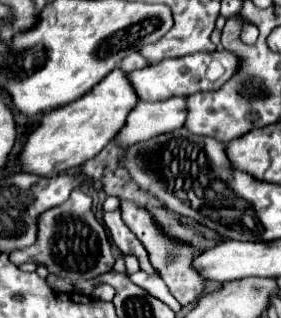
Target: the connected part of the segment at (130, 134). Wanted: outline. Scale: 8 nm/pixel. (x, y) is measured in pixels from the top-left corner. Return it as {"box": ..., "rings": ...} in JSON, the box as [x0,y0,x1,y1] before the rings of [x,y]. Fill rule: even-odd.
{"box":[115,96,187,148],"rings":[[[175,96],[163,102],[139,102],[127,116],[127,124],[115,136],[121,148],[129,148],[137,142],[159,136],[161,132],[171,132],[185,124],[187,118],[187,98]]]}

